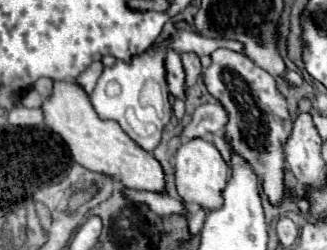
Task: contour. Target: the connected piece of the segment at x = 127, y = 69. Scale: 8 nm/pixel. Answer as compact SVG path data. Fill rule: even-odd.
M184 31L152 45L142 55L134 55L130 61L116 61L112 67L104 67L94 91L90 93L90 101L100 119L116 121L142 149L152 151L162 137L164 127L170 123L172 105L170 93L166 87L166 51L174 49L178 53L194 51L199 57L209 56L216 49L226 47L241 52L242 45L232 39L204 39L190 31L190 41L184 39Z

